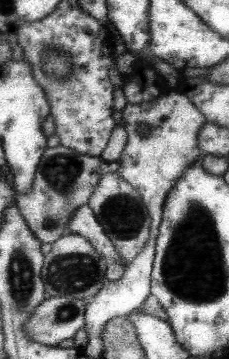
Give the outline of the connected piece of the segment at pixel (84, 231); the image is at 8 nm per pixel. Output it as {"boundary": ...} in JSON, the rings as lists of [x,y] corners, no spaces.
{"boundary":[[[87,204],[72,214],[69,229],[71,234],[86,238],[106,260],[114,263],[122,262],[116,247],[105,236],[103,227],[98,222],[94,211]]]}

